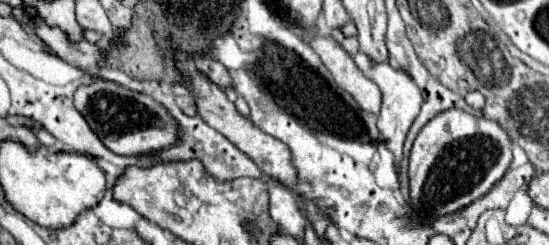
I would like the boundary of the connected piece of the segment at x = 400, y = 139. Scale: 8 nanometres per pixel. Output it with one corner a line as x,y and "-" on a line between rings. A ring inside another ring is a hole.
358,53
354,55
354,63
360,67
360,71
364,71
364,75
368,75
382,91
382,111
378,115
378,131
382,133
382,139
388,147
388,151
392,151
394,155
394,169
396,173
400,173
400,161
402,161
402,147
404,147
404,139
406,133
410,129
410,125
414,123
416,115
420,113
422,107
422,91
420,87
414,83
414,79
402,71
402,69
394,69
390,63
376,63
372,61
368,55

